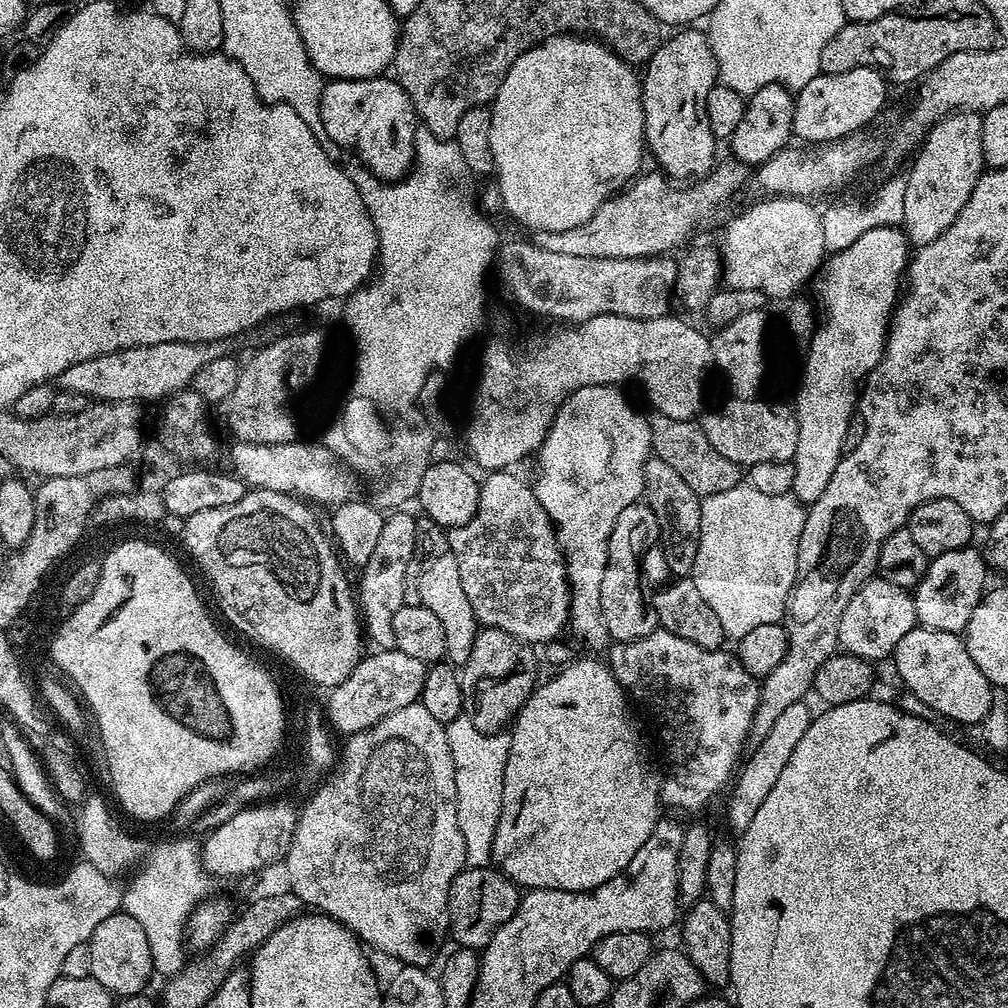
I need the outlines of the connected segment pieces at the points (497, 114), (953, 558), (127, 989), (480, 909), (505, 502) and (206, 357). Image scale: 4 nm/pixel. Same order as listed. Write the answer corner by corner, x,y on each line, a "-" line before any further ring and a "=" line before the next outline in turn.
580,34
553,36
551,40
545,40
543,44
537,44
530,51
521,54
518,62
514,62
514,66
510,66
510,70
498,90
496,99
490,105
492,110
490,150
494,154
494,162
496,163
494,180
497,180
495,183
498,185
503,211
508,211
518,223
532,228
533,233
574,230
574,226
582,226
586,223
604,205
609,196
615,196
641,171
641,169
639,170
640,159
643,158
644,152
646,156
644,101
642,99
641,81
632,72
635,71
624,61
619,60
599,40
585,38
=
975,547
959,548
935,557
914,589
916,619
925,628
939,632
963,633
986,591
984,572
986,560
975,552
=
119,911
106,918
106,922
98,922
98,930
88,940
90,946
90,966
92,976
102,986
106,986
117,997
134,996
145,991
148,975
153,975
150,943
138,919
126,911
=
495,867
461,868
452,880
448,891
448,922
450,936
464,950
483,950
492,941
494,934
516,913
522,892
503,872
=
512,470
489,471
480,484
480,497
474,518
462,526
451,529
446,536
446,544
450,549
450,555
458,562
458,574
462,578
462,586
466,590
466,598
470,598
470,606
474,606
474,614
477,621
485,628
497,628
506,630
506,634
514,634
519,640
524,640
533,646
543,646
559,637
560,631
567,629
572,614
572,589
568,586
568,573
564,563
564,554
560,550
560,544
556,540
556,529
552,526
551,518
546,510
538,502
535,491
524,480
519,480
=
162,342
161,344
145,344
142,348
124,348
120,352
111,352
98,358
90,358
86,362
78,362
67,368
60,377
58,384
61,389
69,392
77,392
88,397
89,401
131,401
158,400
169,398
187,389
193,383
195,375
212,359
218,359
225,355
226,348
216,344
220,342
205,342
202,344
191,344
190,342

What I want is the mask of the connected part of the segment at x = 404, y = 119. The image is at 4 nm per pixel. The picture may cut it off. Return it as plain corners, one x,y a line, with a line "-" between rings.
384,79
325,83
320,94
320,121
336,145
356,152
355,159
373,176
384,182
396,182
413,167
418,117
402,86
395,79

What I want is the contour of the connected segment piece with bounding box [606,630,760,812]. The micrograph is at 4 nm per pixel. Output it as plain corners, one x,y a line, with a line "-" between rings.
663,630
651,632
642,638
615,641
607,649
606,655
606,663
625,693
633,701
641,700
649,718
661,728
660,736
668,751
668,777
659,785
659,799
680,812
702,811
724,787
724,791
729,787
737,771
760,701
757,677
750,675
731,651
711,652
702,646
694,646
694,642
686,642
686,638
678,638
678,634

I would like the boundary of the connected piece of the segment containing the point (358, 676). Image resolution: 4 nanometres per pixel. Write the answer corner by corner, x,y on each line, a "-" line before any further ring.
381,649
374,655
361,657
354,670
329,691
329,725
344,736
356,735
384,720
385,717
419,701
428,666
396,649

